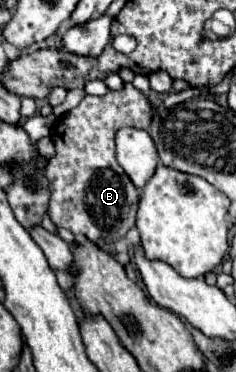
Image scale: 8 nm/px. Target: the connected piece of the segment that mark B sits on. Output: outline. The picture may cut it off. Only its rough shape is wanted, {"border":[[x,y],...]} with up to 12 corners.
{"border":[[125,82],[53,128],[53,224],[99,246],[135,224],[119,128],[157,108]]}

